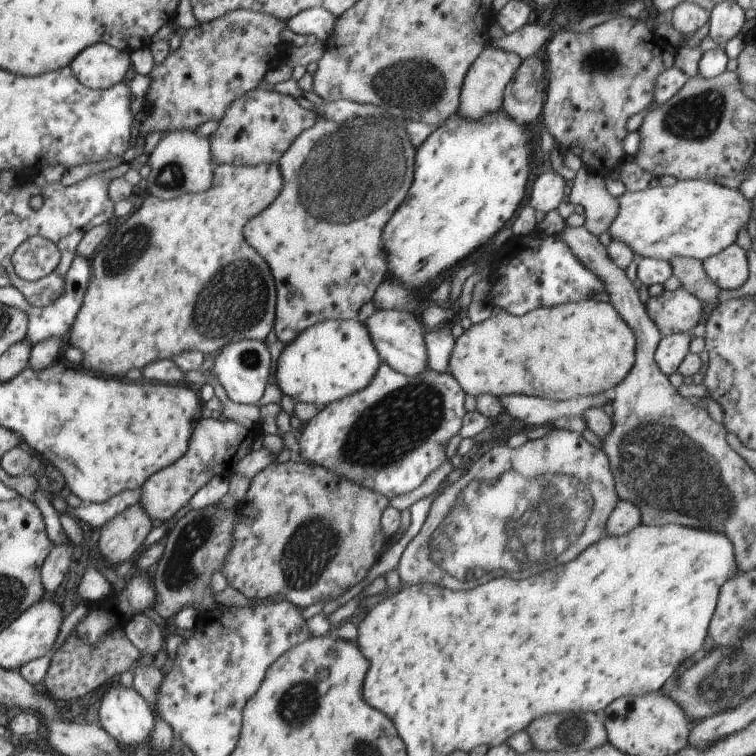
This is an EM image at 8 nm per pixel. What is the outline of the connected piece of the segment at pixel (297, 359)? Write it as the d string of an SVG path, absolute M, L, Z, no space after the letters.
M358 318L347 321L330 319L305 328L282 347L275 379L283 394L298 403L326 406L366 388L381 361L366 325Z

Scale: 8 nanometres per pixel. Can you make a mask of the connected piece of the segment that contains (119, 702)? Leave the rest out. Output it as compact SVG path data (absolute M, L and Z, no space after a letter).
M115 679L101 695L98 716L100 726L112 738L116 738L123 747L139 746L140 743L145 743L155 725L154 712L147 700L133 686L124 686Z

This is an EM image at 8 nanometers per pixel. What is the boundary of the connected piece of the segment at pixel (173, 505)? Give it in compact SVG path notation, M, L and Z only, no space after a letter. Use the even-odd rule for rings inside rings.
M200 418L189 438L184 456L174 464L155 472L143 484L143 494L138 503L143 506L151 520L158 518L170 522L174 514L186 506L200 488L206 488L206 484L210 484L210 480L218 480L218 476L229 477L233 472L233 466L253 451L252 444L258 444L258 438L264 434L261 426L246 428L244 424L230 419L221 421Z

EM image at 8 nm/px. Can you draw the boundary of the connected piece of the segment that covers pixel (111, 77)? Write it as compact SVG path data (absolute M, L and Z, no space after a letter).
M96 43L80 52L69 65L80 84L104 90L122 83L130 64L129 52Z

